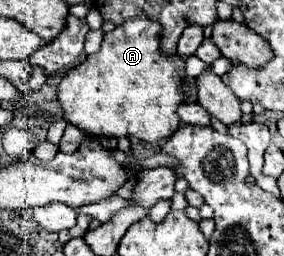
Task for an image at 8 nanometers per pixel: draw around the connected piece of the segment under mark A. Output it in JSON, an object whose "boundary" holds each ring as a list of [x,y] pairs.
{"boundary":[[[147,17],[129,19],[123,25],[115,27],[111,33],[103,37],[101,49],[67,71],[57,85],[57,101],[63,109],[63,117],[85,131],[91,137],[139,137],[141,141],[155,143],[159,139],[167,139],[179,127],[177,105],[183,103],[179,93],[179,85],[185,79],[185,59],[179,55],[165,57],[159,53],[159,35],[161,25]]]}

